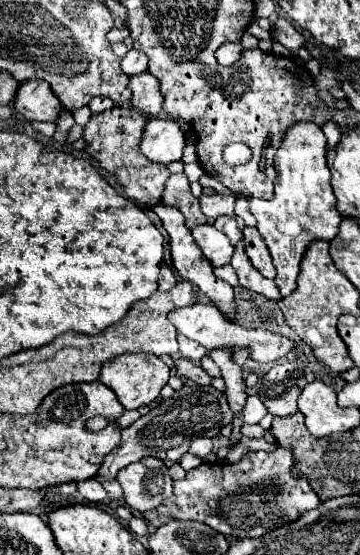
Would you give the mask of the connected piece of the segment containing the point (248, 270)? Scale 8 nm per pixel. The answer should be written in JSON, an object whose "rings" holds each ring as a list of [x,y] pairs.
{"rings":[[[237,242],[235,246],[235,254],[231,258],[231,266],[235,268],[237,272],[237,278],[239,278],[239,284],[247,290],[253,290],[257,294],[263,294],[265,298],[271,298],[271,300],[281,300],[279,292],[277,292],[277,284],[275,280],[269,280],[265,276],[261,276],[261,272],[257,272],[249,258],[245,256],[245,248],[243,248],[243,242]]]}

